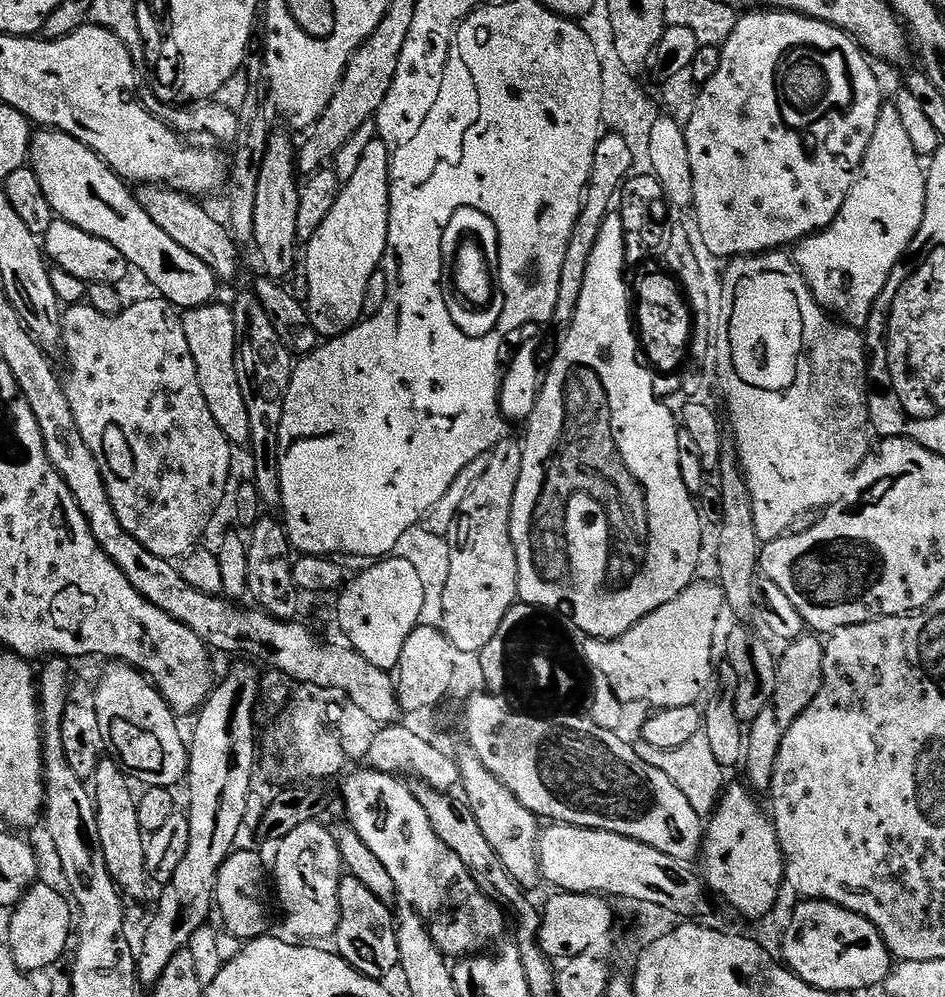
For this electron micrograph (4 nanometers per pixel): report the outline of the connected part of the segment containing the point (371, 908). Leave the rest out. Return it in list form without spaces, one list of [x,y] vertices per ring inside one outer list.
[[[347,874],[341,877],[338,896],[339,922],[334,937],[335,951],[347,964],[354,966],[354,970],[366,974],[366,978],[387,981],[387,976],[392,971],[395,973],[400,966],[396,916],[390,912],[391,907],[374,897],[362,882]]]

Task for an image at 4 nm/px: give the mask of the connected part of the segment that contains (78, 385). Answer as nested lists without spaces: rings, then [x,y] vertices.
[[[140,300],[137,304],[129,303],[123,312],[116,316],[98,314],[88,303],[67,305],[63,309],[63,351],[68,351],[68,364],[72,367],[72,380],[63,381],[64,393],[70,402],[70,410],[74,414],[74,422],[78,422],[78,430],[90,446],[90,454],[98,462],[98,470],[102,470],[102,478],[106,482],[106,490],[110,494],[110,502],[114,506],[114,514],[118,514],[118,522],[122,522],[122,530],[126,530],[152,556],[173,562],[183,561],[201,543],[203,531],[208,527],[214,512],[218,510],[226,494],[227,478],[230,476],[230,466],[233,445],[229,444],[226,434],[218,430],[218,422],[214,422],[214,414],[210,414],[210,406],[206,406],[206,398],[202,394],[202,386],[198,382],[198,366],[194,362],[194,354],[190,354],[190,342],[186,342],[186,330],[181,309],[175,308],[168,300]]]

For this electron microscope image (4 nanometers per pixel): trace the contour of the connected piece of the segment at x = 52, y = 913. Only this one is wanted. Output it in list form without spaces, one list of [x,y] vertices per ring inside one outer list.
[[[36,882],[11,909],[12,921],[8,924],[6,943],[12,949],[14,962],[18,962],[26,973],[43,973],[69,951],[74,936],[74,908],[69,897],[61,892],[48,884]]]

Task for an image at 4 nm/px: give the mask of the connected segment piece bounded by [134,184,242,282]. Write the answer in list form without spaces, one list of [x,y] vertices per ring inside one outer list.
[[[141,184],[135,189],[136,201],[150,214],[152,221],[170,234],[182,250],[190,250],[194,258],[206,262],[210,270],[216,276],[217,281],[232,280],[240,272],[241,249],[232,239],[232,234],[222,223],[219,224],[206,209],[203,208],[199,199],[186,196],[183,192],[175,192],[172,188],[166,188],[162,184]]]

